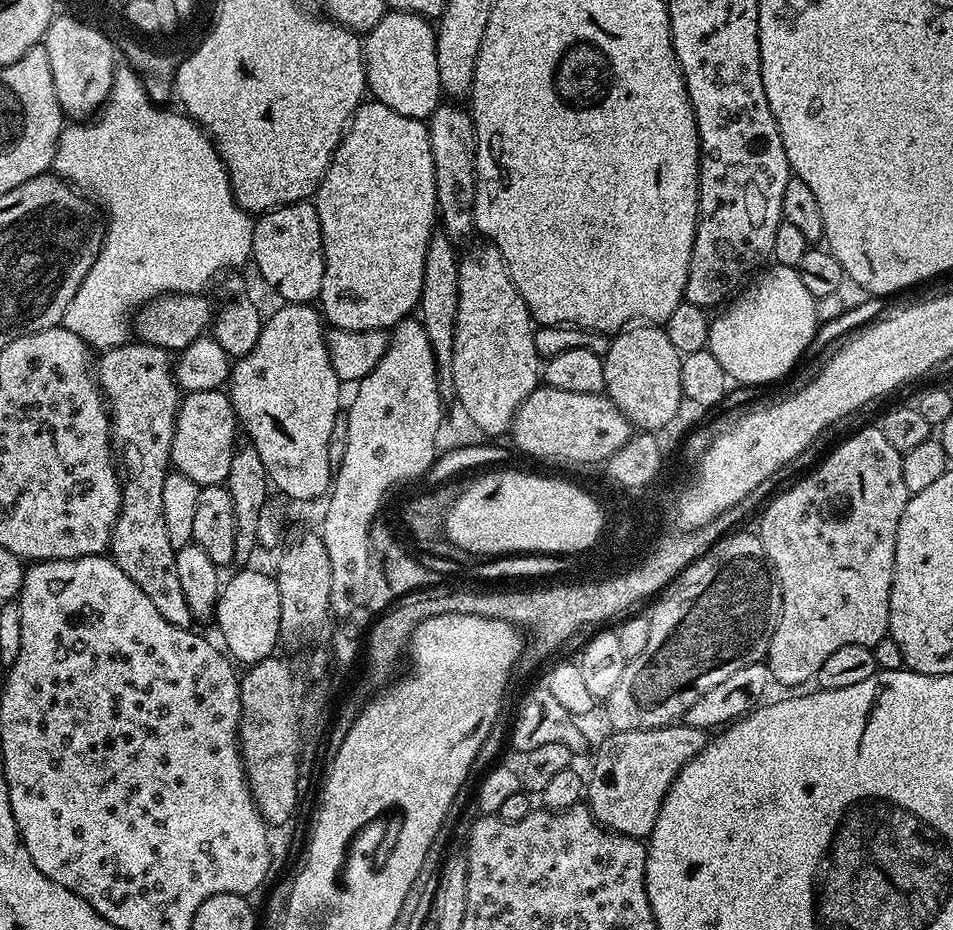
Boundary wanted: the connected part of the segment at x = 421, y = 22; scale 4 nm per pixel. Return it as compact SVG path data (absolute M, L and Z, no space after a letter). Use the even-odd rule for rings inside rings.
M388 10L378 26L363 37L362 43L364 69L368 75L367 91L381 104L390 106L390 110L406 114L406 118L427 121L442 103L435 27L418 12Z

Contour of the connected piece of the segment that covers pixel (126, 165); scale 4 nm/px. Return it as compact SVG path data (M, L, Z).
M120 66L117 67L116 74L112 78L112 93L104 101L103 108L95 113L94 118L89 119L87 122L69 123L64 131L60 133L60 141L56 147L56 157L52 159L52 168L55 175L59 176L61 180L67 180L69 184L77 189L95 197L102 205L103 215L104 212L108 215L108 228L105 227L103 229L104 244L100 248L98 258L94 262L94 266L90 266L82 286L78 286L78 294L74 294L74 298L70 302L62 321L62 327L74 334L78 334L78 338L82 338L89 349L92 350L96 350L96 348L107 350L117 348L120 344L129 343L130 329L133 327L134 317L137 311L143 308L148 301L165 294L203 293L205 291L204 287L219 272L224 272L227 268L240 268L244 263L247 265L252 254L253 217L238 206L238 202L232 193L228 171L218 154L218 150L212 144L211 136L191 116L183 111L167 112L168 110L167 107L153 104L152 99L148 97L144 87L140 85L140 79L136 77L136 73L132 71L131 67Z

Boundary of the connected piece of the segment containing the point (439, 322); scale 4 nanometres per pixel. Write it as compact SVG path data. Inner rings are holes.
M443 230L433 231L426 246L426 266L422 266L422 294L418 305L418 319L430 338L434 350L436 371L440 373L441 393L452 392L452 363L454 362L454 330L458 318L458 251L454 241Z

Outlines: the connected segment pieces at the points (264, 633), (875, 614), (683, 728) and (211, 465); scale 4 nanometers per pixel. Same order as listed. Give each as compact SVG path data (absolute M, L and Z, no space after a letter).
M252 566L236 570L232 577L223 581L220 597L216 603L214 624L220 627L223 647L233 661L241 660L251 666L273 655L280 640L279 630L279 586L275 575L255 572Z
M878 426L864 428L861 432L853 434L849 440L844 440L805 480L797 479L791 486L785 487L779 494L773 495L767 501L768 509L760 520L758 535L764 553L768 555L768 562L772 566L774 579L780 593L780 617L776 623L774 634L770 638L770 646L766 663L771 679L780 684L785 684L788 690L792 690L795 684L804 684L815 681L818 670L822 670L822 662L834 654L841 646L866 646L872 648L882 638L888 635L888 603L890 602L890 586L892 585L892 571L894 570L894 550L896 549L896 531L898 522L908 505L910 493L902 478L902 453L894 450L890 442L886 442L886 434Z
M683 722L664 728L609 733L596 748L596 765L592 777L589 775L586 780L586 806L600 827L624 836L647 838L680 767L702 751L709 733Z
M215 388L187 393L176 412L171 467L195 484L224 484L230 474L230 458L237 447L238 421L227 391Z

